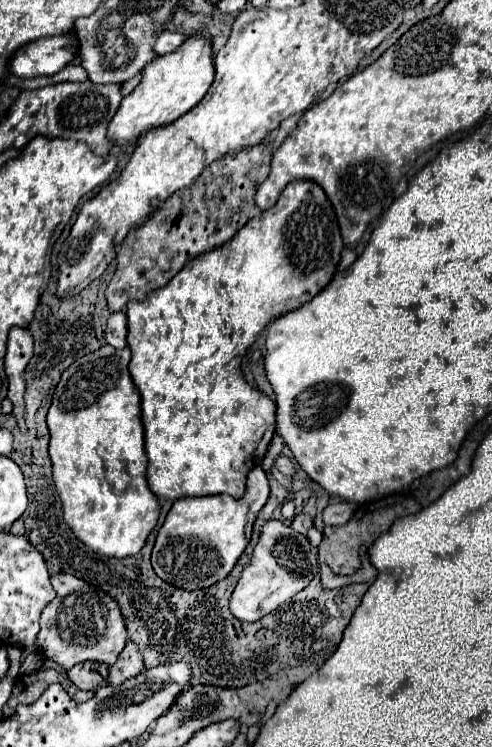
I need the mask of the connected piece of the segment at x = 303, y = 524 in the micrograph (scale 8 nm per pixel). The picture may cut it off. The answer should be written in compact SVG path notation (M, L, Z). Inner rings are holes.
M298 514L296 518L294 518L294 522L292 522L292 528L296 530L296 532L300 532L300 534L306 534L310 528L312 528L312 518L308 516L308 514Z

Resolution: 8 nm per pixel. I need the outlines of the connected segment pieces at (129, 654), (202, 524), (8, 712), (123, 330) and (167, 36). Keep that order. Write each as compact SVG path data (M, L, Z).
M128 642L126 648L120 652L118 660L110 666L108 682L112 686L120 686L124 680L138 676L142 670L144 670L144 662L142 662L140 648L134 642Z
M256 466L248 474L248 494L234 500L226 494L180 498L172 504L152 550L152 566L162 580L180 590L198 590L226 578L250 542L252 524L270 494L266 472Z
M38 670L38 672L30 674L30 676L20 676L20 678L18 678L18 682L16 682L16 686L14 686L14 690L12 690L8 702L6 702L4 708L2 708L2 714L4 714L4 716L12 716L14 708L16 708L18 704L32 704L32 702L36 702L36 700L40 698L40 694L42 694L52 682L62 684L64 690L72 696L74 702L86 702L86 700L90 700L90 698L94 696L94 692L82 692L82 690L78 690L78 688L68 680L68 676L62 674L62 672L56 672L56 670Z
M114 312L108 320L108 328L106 328L106 342L110 346L126 346L126 334L128 334L128 318L126 312Z
M162 30L160 34L158 34L158 38L156 38L156 42L152 44L152 50L156 52L156 54L168 54L168 52L172 52L172 50L176 50L182 42L184 42L184 34L176 34L176 32L166 32L166 30Z

